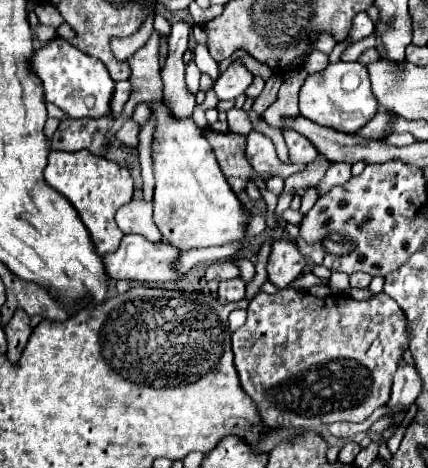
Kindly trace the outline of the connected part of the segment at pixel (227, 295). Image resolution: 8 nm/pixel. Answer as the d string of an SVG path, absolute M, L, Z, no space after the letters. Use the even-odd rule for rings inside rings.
M236 277L236 279L228 279L220 283L218 295L222 301L240 301L244 299L244 279Z

